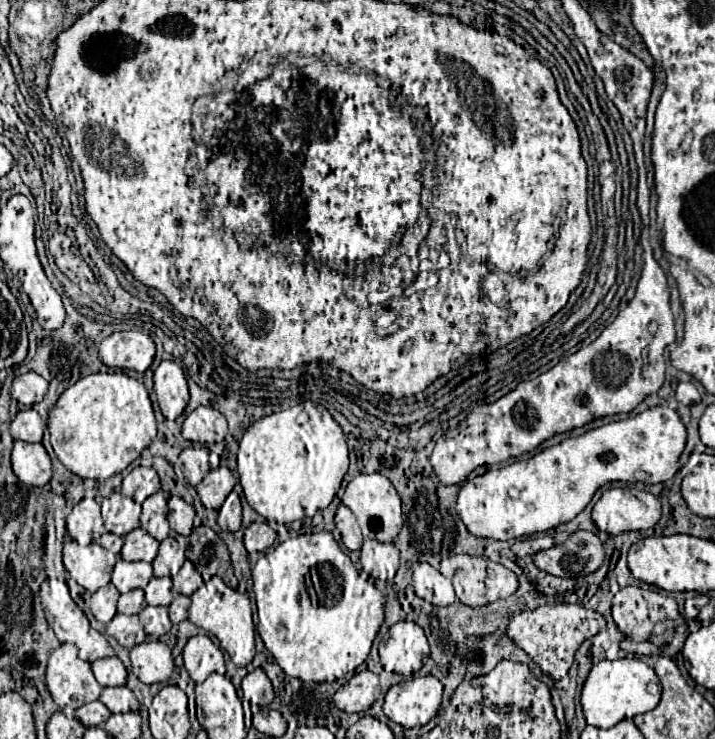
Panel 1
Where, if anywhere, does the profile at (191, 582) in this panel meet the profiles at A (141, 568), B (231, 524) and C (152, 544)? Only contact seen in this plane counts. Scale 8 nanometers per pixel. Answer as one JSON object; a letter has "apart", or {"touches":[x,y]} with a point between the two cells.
{"A":"apart","B":"apart","C":"apart"}

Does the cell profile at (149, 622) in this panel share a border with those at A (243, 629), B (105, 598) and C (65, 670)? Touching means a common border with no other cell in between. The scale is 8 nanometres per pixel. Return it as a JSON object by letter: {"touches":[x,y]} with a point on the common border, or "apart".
{"A":"apart","B":"apart","C":"apart"}

